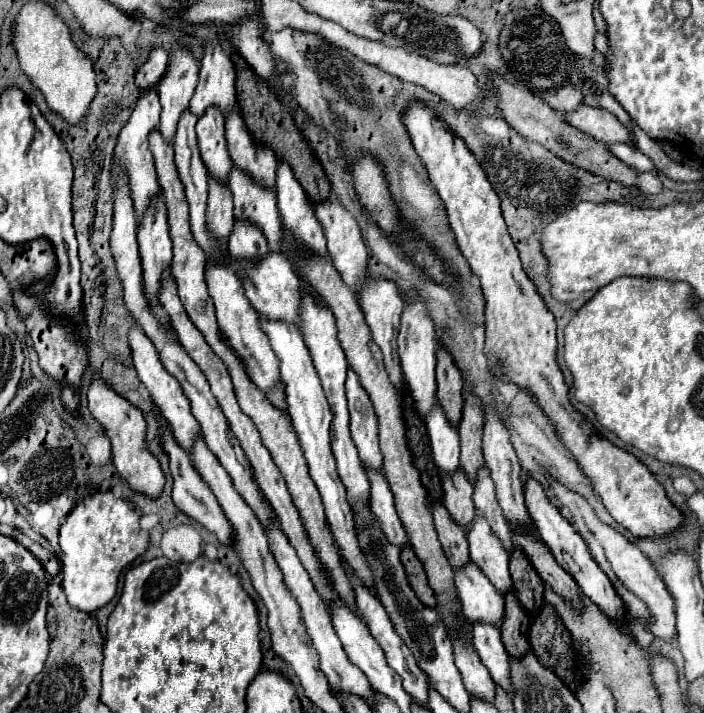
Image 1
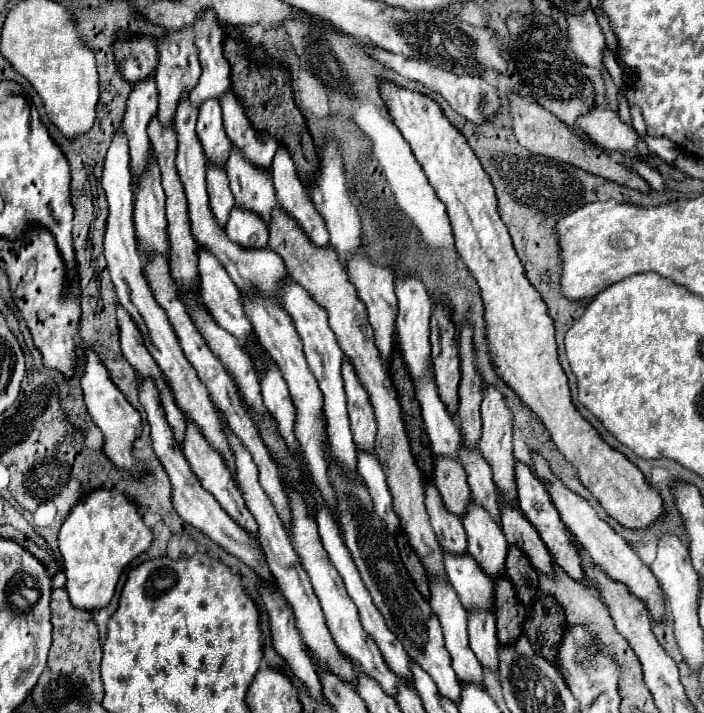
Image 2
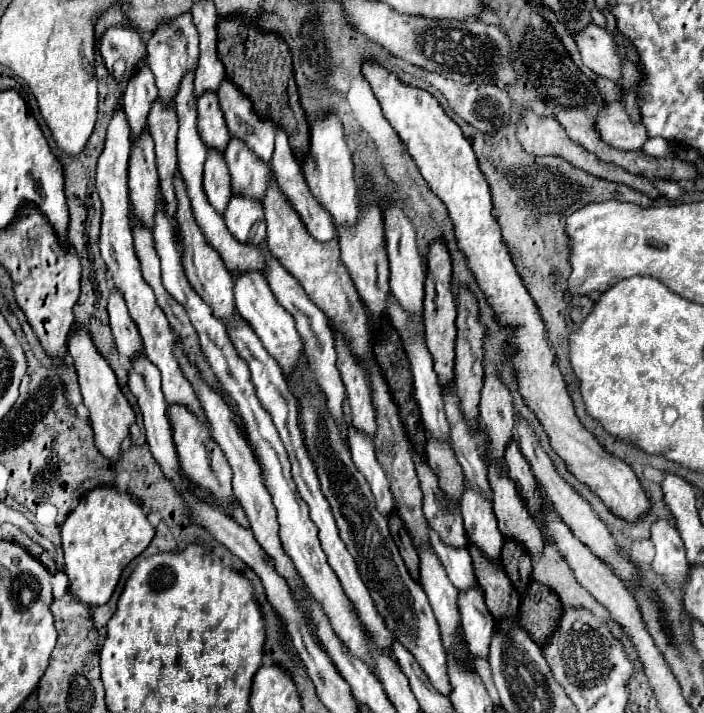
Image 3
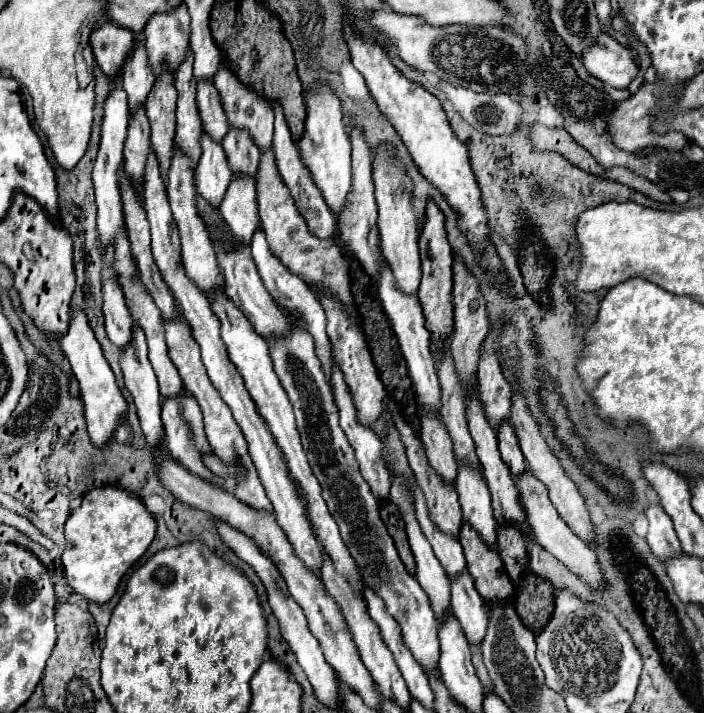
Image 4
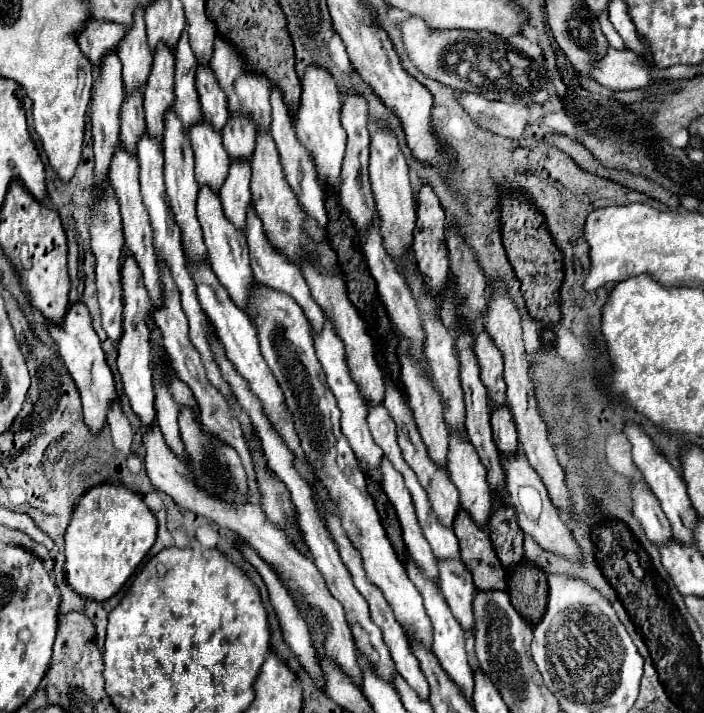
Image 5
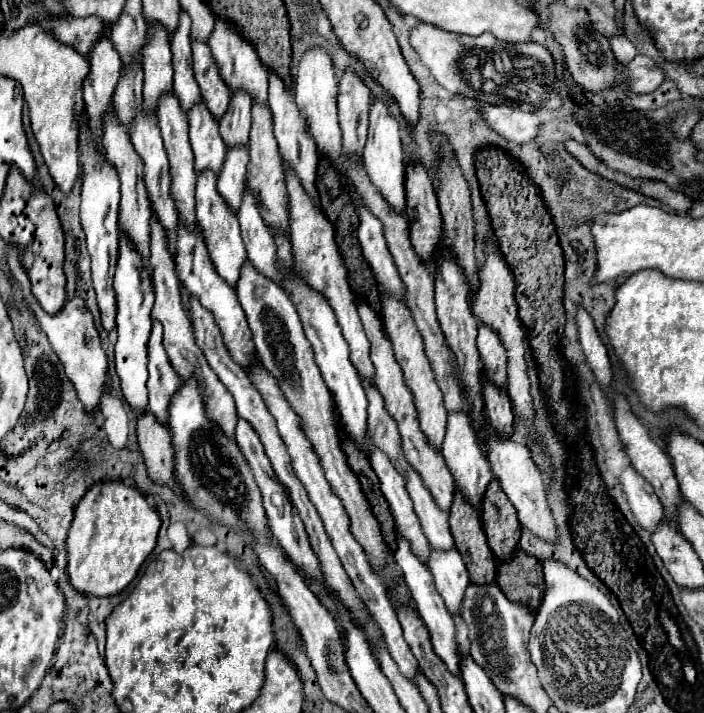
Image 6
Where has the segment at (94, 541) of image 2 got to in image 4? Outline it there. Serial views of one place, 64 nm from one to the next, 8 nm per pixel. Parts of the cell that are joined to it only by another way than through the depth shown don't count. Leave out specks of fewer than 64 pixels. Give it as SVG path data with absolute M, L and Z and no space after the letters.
M102 486L84 494L82 504L72 510L66 528L66 550L62 554L64 576L70 588L90 602L108 602L134 562L148 550L156 536L156 520L144 502L120 486Z

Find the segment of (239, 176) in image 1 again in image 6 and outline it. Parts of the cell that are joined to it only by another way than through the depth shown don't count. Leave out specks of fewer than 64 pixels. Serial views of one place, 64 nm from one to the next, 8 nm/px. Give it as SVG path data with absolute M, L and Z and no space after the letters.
M236 92L236 96L230 96L230 104L220 116L220 136L226 142L226 146L236 146L236 144L248 144L248 132L250 132L250 104L248 96L244 92Z

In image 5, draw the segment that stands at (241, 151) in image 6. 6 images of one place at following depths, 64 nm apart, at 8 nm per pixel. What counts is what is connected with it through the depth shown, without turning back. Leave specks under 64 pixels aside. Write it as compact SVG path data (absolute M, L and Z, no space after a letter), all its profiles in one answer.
M230 160L228 176L226 176L224 184L220 186L218 194L222 200L224 214L240 230L244 230L244 226L246 226L246 208L252 200L248 182L250 182L248 160Z

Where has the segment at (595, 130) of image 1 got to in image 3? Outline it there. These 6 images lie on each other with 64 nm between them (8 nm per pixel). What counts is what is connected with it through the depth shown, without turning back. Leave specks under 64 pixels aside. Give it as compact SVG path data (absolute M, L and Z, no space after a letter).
M612 102L600 110L596 118L596 130L606 144L618 150L642 150L648 140L642 118L634 122L626 112L626 102Z

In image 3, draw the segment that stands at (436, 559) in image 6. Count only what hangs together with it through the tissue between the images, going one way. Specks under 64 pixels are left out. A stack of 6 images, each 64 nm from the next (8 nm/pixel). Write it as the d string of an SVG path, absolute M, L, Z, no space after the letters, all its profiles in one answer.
M468 588L468 592L458 592L458 612L468 650L472 656L486 658L494 630L494 616L488 612L482 592L474 588Z

